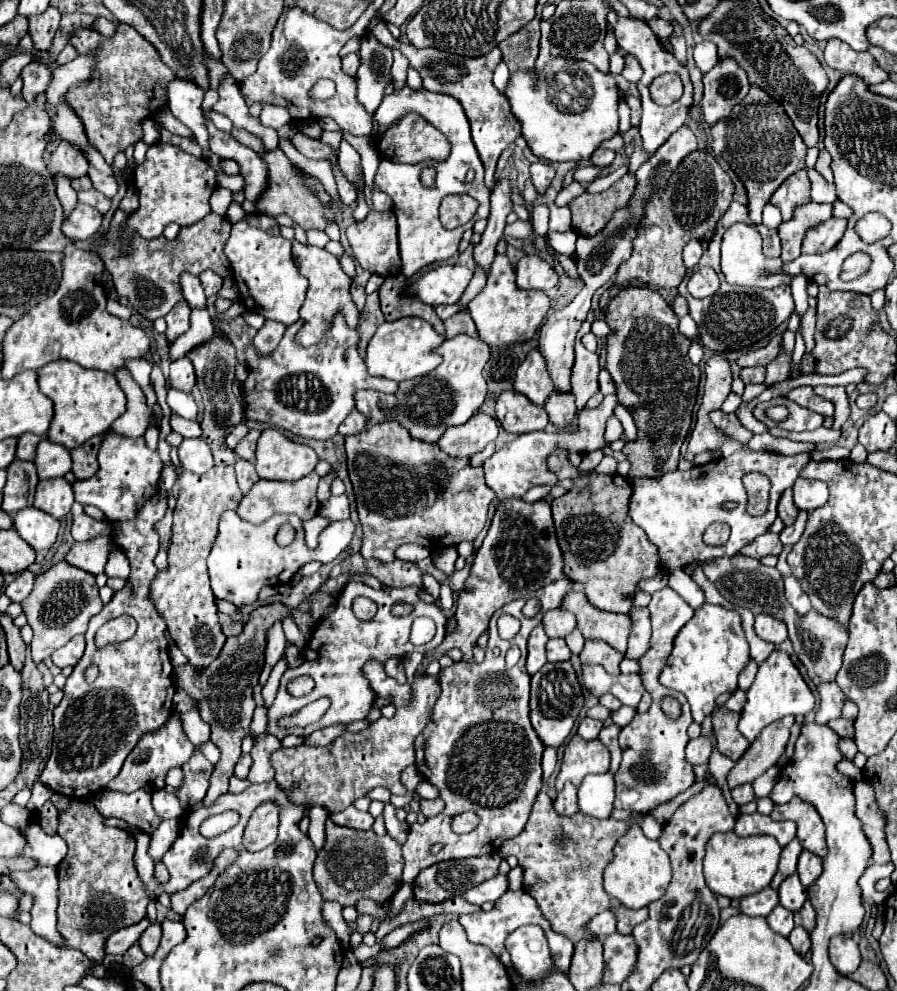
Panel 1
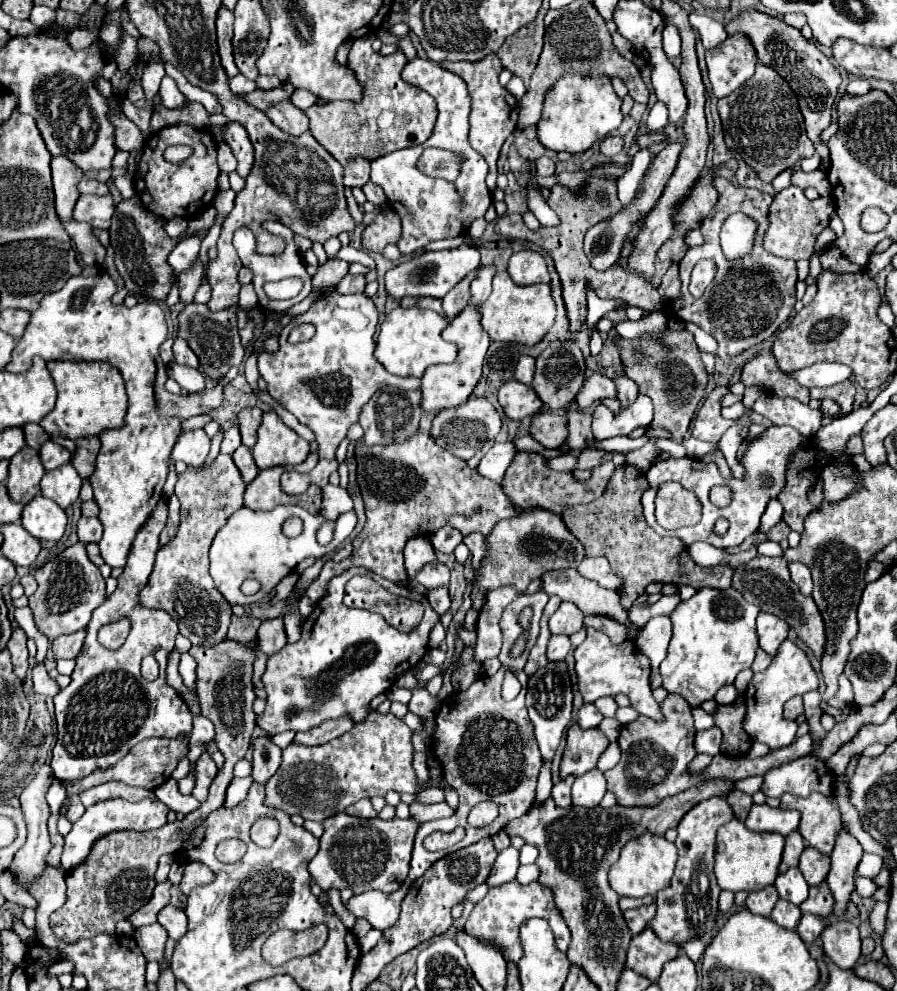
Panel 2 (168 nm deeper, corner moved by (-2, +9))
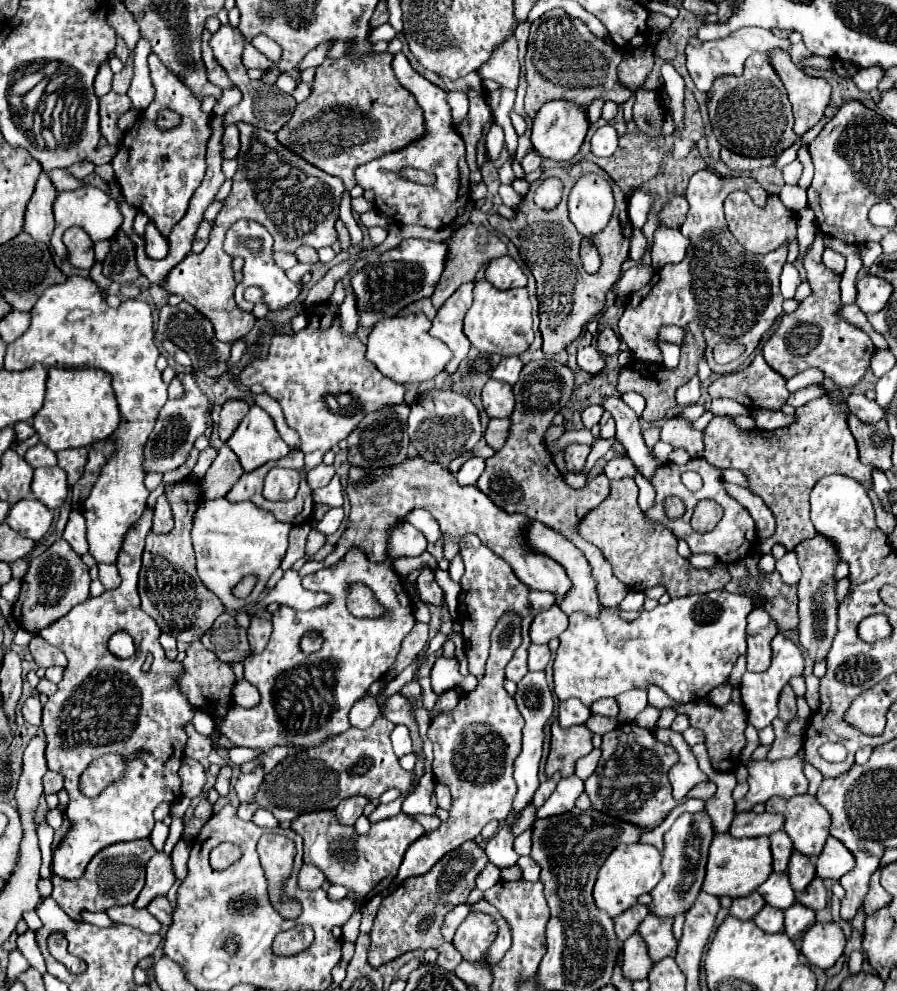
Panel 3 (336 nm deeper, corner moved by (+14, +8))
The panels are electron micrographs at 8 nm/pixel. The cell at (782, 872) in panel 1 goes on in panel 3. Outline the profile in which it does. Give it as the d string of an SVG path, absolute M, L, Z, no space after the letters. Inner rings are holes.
M780 829L778 833L770 835L770 841L772 841L772 857L774 857L774 871L776 873L784 873L786 867L788 867L788 861L790 861L790 855L792 855L792 841L790 837Z

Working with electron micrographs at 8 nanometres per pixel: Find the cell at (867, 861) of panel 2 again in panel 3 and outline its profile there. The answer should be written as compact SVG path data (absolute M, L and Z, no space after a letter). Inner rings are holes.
M828 837L822 853L816 859L816 877L824 881L838 881L844 873L852 869L852 865L856 865L852 853L836 837Z

